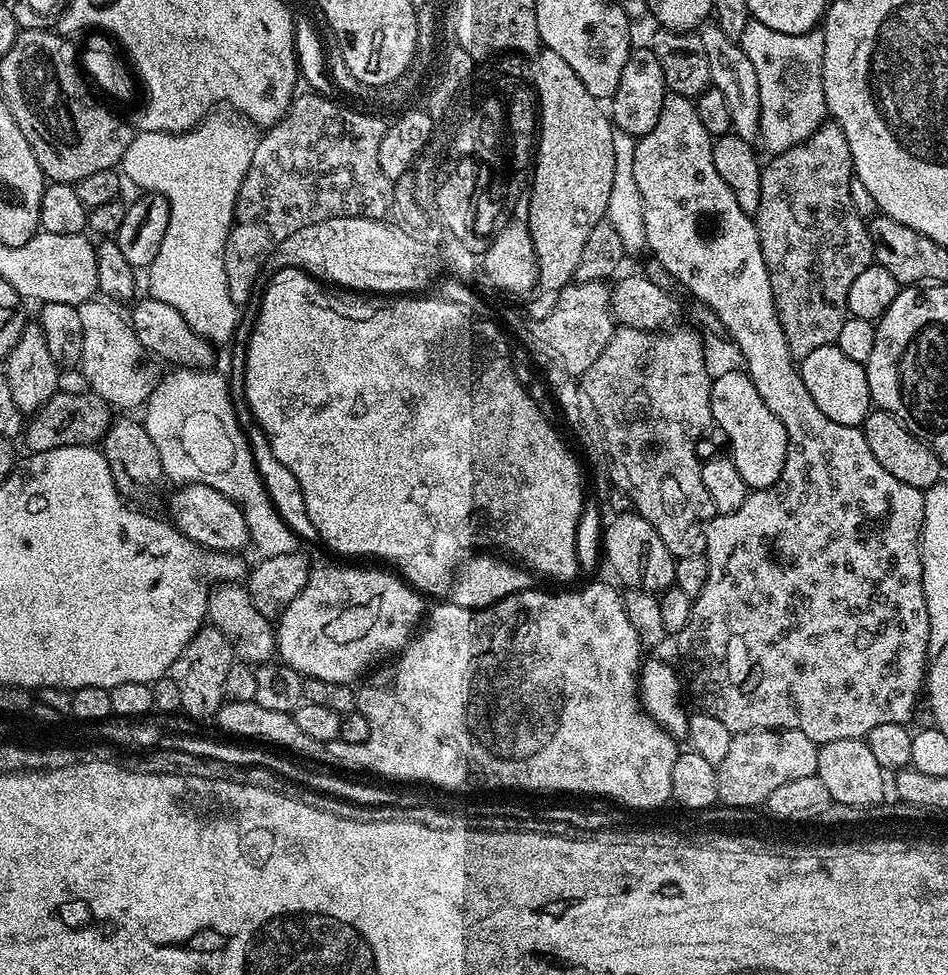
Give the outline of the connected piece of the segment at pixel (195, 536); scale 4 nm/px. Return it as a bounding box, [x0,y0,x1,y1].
[168,483,250,553]

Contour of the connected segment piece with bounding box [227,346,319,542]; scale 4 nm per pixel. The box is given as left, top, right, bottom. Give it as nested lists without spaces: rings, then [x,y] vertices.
[[[240,346],[240,348],[231,350],[230,372],[228,371],[227,381],[237,422],[239,422],[242,430],[246,433],[246,439],[248,439],[248,443],[252,450],[260,480],[263,482],[264,489],[266,489],[268,497],[271,498],[271,502],[276,512],[283,518],[283,521],[294,530],[296,536],[303,541],[317,541],[319,539],[317,528],[310,522],[309,514],[306,513],[305,498],[302,496],[302,488],[298,480],[295,478],[294,474],[274,456],[273,448],[270,446],[269,440],[265,436],[265,432],[260,428],[259,424],[256,423],[252,408],[249,406],[248,396],[245,394],[246,360],[247,349],[245,347]]]

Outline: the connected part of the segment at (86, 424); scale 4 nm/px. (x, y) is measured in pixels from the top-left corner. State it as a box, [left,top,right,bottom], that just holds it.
[22,390,113,453]

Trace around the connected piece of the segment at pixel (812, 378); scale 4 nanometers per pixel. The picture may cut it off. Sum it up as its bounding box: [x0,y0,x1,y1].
[798,344,874,428]

